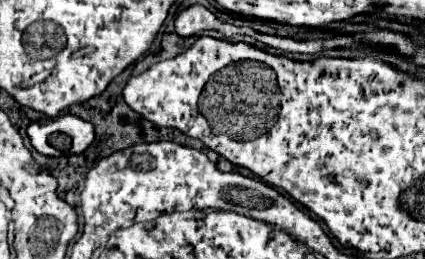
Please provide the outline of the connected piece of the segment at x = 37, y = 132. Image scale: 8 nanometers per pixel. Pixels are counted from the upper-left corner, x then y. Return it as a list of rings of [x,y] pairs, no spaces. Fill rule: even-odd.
[[[70,113],[58,119],[34,121],[28,125],[26,133],[32,147],[48,157],[56,157],[56,149],[62,153],[82,153],[94,141],[92,123]]]

